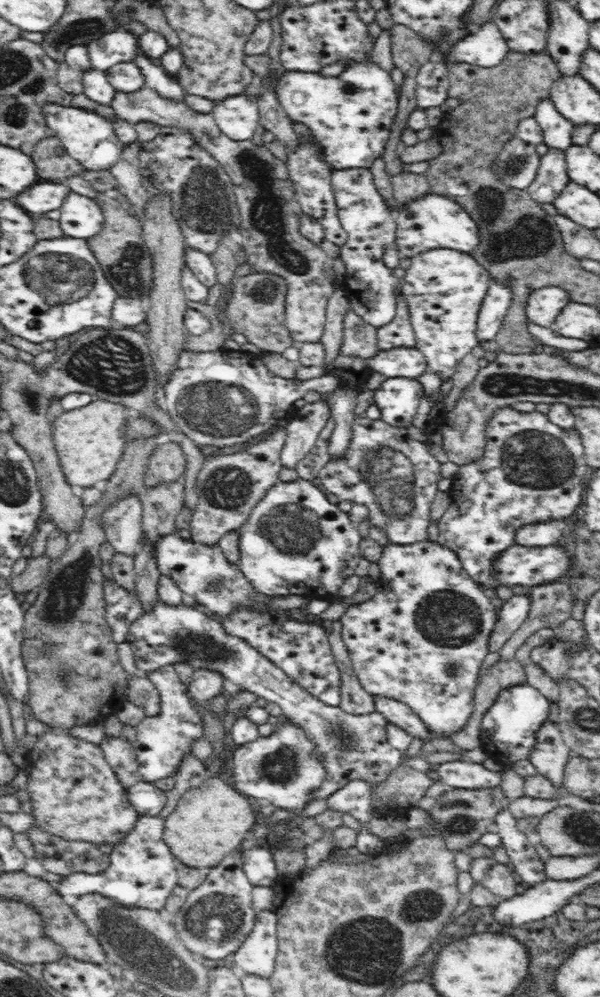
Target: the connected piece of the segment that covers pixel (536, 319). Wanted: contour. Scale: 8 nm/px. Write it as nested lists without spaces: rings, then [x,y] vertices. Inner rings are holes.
[[[546,284],[529,295],[525,314],[529,322],[548,328],[570,302],[569,294],[562,287]]]

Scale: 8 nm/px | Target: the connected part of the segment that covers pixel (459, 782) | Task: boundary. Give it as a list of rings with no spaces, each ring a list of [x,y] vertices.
[[[462,759],[447,761],[435,766],[439,779],[454,788],[494,788],[502,782],[501,774],[490,772],[482,763],[466,762]]]

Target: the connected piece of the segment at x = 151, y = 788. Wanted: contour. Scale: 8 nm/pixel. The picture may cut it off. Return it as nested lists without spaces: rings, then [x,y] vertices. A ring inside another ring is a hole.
[[[136,782],[127,789],[130,804],[142,815],[158,816],[165,807],[166,791],[150,782]]]

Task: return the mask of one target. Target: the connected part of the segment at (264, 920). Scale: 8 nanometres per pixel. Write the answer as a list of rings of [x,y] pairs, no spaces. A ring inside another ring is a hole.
[[[274,910],[256,911],[254,928],[238,946],[233,960],[240,973],[257,974],[268,979],[274,970],[278,939],[277,914]]]

